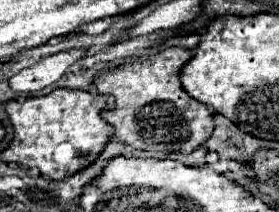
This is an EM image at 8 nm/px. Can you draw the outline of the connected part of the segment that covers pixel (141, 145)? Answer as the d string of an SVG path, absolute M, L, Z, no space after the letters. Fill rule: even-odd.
M171 46L147 58L133 56L115 68L105 68L93 84L103 94L115 96L115 108L103 110L101 116L115 128L113 138L135 150L181 152L191 154L213 132L213 110L191 98L181 82L179 70L191 58L191 50Z

